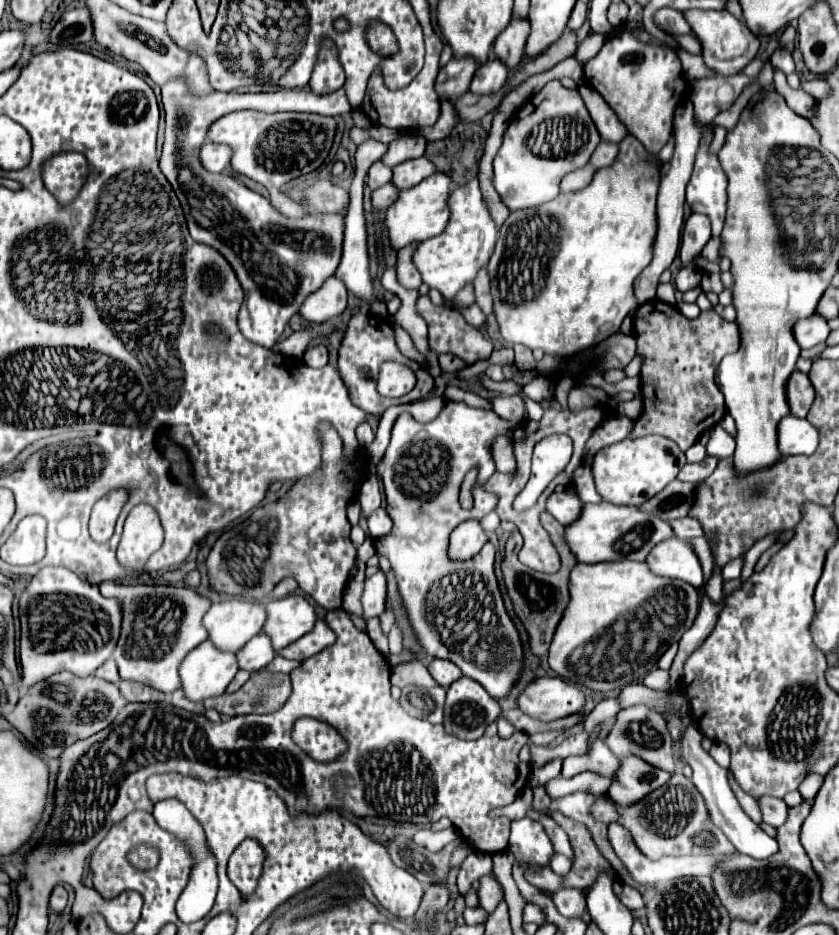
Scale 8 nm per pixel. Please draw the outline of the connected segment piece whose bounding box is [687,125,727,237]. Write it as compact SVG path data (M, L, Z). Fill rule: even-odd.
M701 125L701 131L703 131L703 139L697 151L691 181L687 185L687 205L691 207L693 213L705 213L711 219L713 237L719 237L725 221L727 177L717 157L711 157L707 153L713 135L705 131L705 125Z

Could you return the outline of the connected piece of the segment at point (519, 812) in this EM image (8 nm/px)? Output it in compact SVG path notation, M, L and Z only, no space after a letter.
M525 787L511 805L507 805L505 809L493 809L491 815L493 815L493 817L509 817L511 821L513 821L513 819L521 819L521 817L525 817L525 813L531 809L531 799L533 799L531 787Z

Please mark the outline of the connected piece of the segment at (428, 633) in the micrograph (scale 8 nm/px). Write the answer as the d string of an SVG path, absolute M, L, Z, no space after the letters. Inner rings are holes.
M457 401L445 403L441 413L425 425L413 419L409 413L401 413L393 425L385 457L377 465L377 475L383 481L387 513L393 519L393 529L389 535L373 539L375 551L389 559L397 575L399 593L409 613L409 621L425 653L453 661L463 671L463 675L479 681L495 699L509 693L515 679L519 677L519 665L511 661L511 665L503 665L503 669L497 671L479 669L479 665L467 661L461 653L457 653L471 651L471 647L479 643L479 637L485 635L485 643L493 645L493 651L499 659L505 659L501 657L501 653L509 649L507 645L515 649L515 641L519 641L517 629L505 613L503 601L499 597L499 587L493 573L495 549L491 545L485 545L483 551L473 559L453 565L447 559L447 547L449 535L459 523L467 519L481 521L497 505L497 497L487 493L483 485L495 473L491 443L499 435L523 437L523 427L499 417L493 411L473 409ZM475 465L479 465L481 469L481 487L477 487L477 501L473 509L463 511L459 507L459 487L465 473ZM471 573L479 573L485 585L483 581L479 581L479 577L471 577ZM497 619L503 637L507 637L507 645L503 643L499 629L495 629Z

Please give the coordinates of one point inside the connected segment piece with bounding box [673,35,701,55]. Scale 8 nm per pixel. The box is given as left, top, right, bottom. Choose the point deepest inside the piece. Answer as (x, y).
(690, 43)

